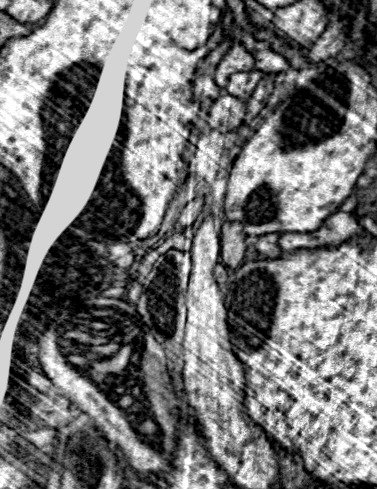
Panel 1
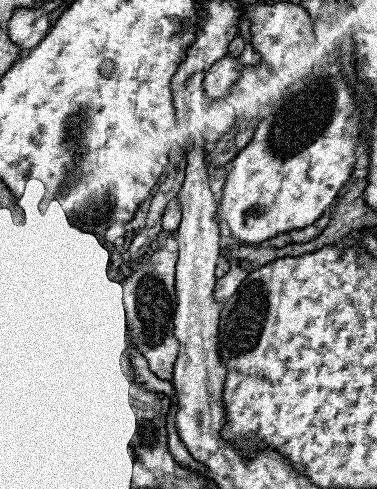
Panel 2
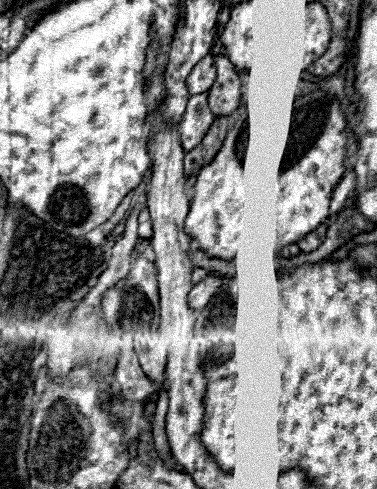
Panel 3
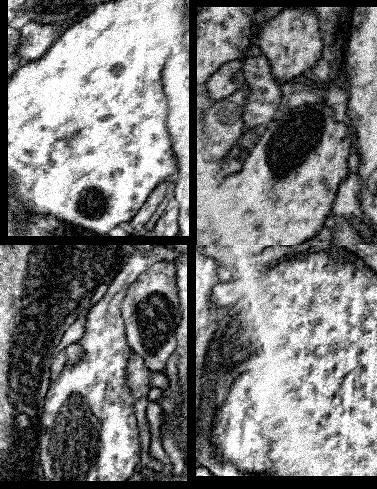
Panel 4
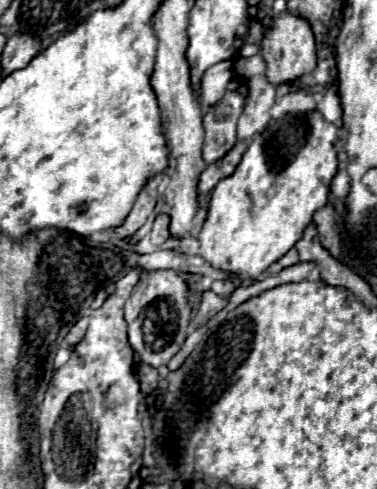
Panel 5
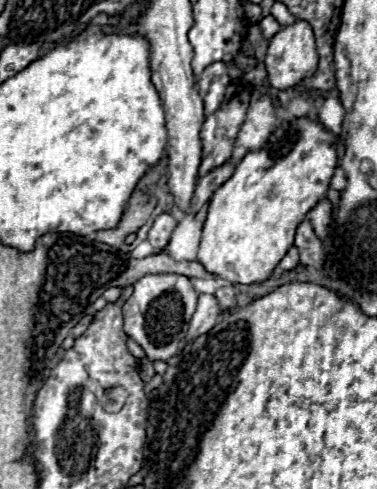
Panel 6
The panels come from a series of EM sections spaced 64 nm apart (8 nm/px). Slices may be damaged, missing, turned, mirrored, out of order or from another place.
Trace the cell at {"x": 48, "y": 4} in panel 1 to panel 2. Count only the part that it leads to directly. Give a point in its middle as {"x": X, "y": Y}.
{"x": 28, "y": 28}

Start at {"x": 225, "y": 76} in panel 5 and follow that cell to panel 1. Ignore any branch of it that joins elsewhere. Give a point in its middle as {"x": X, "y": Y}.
{"x": 237, "y": 61}

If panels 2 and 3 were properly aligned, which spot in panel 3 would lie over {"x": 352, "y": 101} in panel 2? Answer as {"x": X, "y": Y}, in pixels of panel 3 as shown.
{"x": 353, "y": 105}

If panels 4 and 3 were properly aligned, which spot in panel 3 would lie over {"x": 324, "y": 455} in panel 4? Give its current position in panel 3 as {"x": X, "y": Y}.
{"x": 350, "y": 473}

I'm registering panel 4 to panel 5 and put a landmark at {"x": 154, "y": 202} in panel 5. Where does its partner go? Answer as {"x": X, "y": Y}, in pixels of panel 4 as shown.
{"x": 164, "y": 199}

